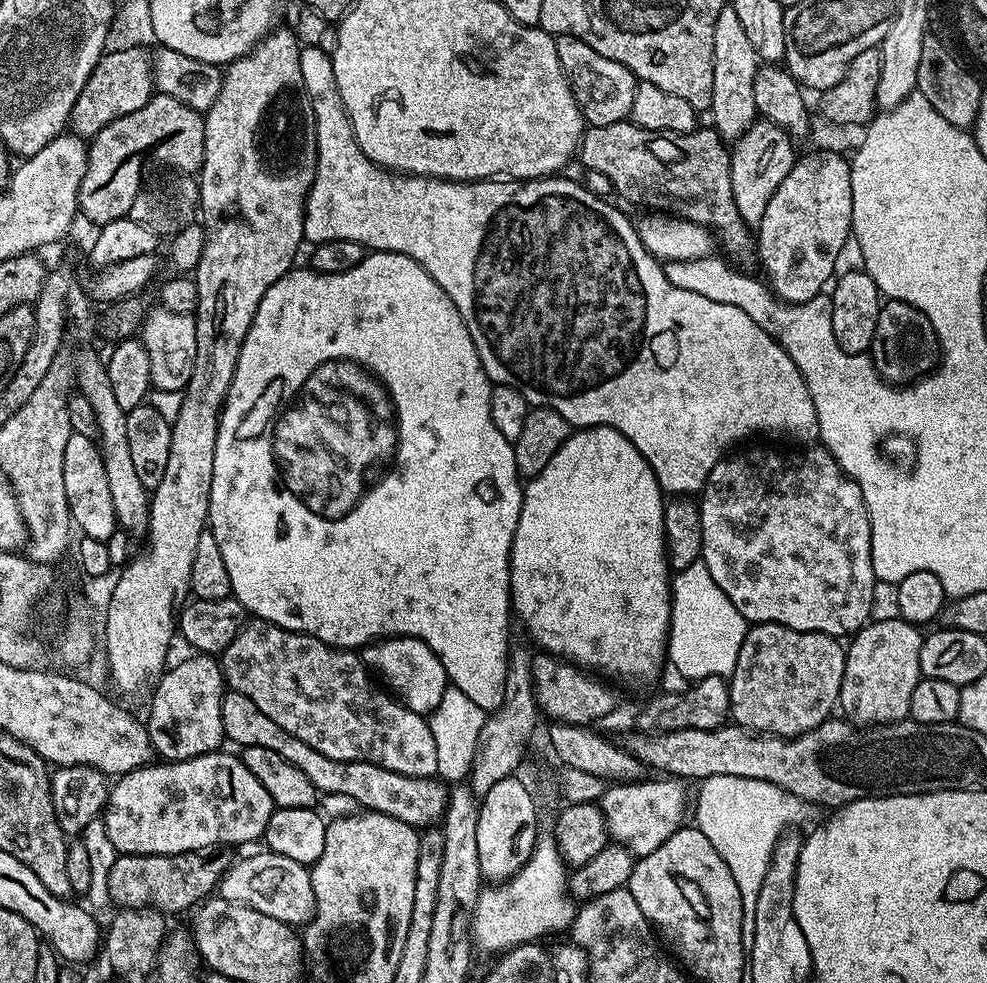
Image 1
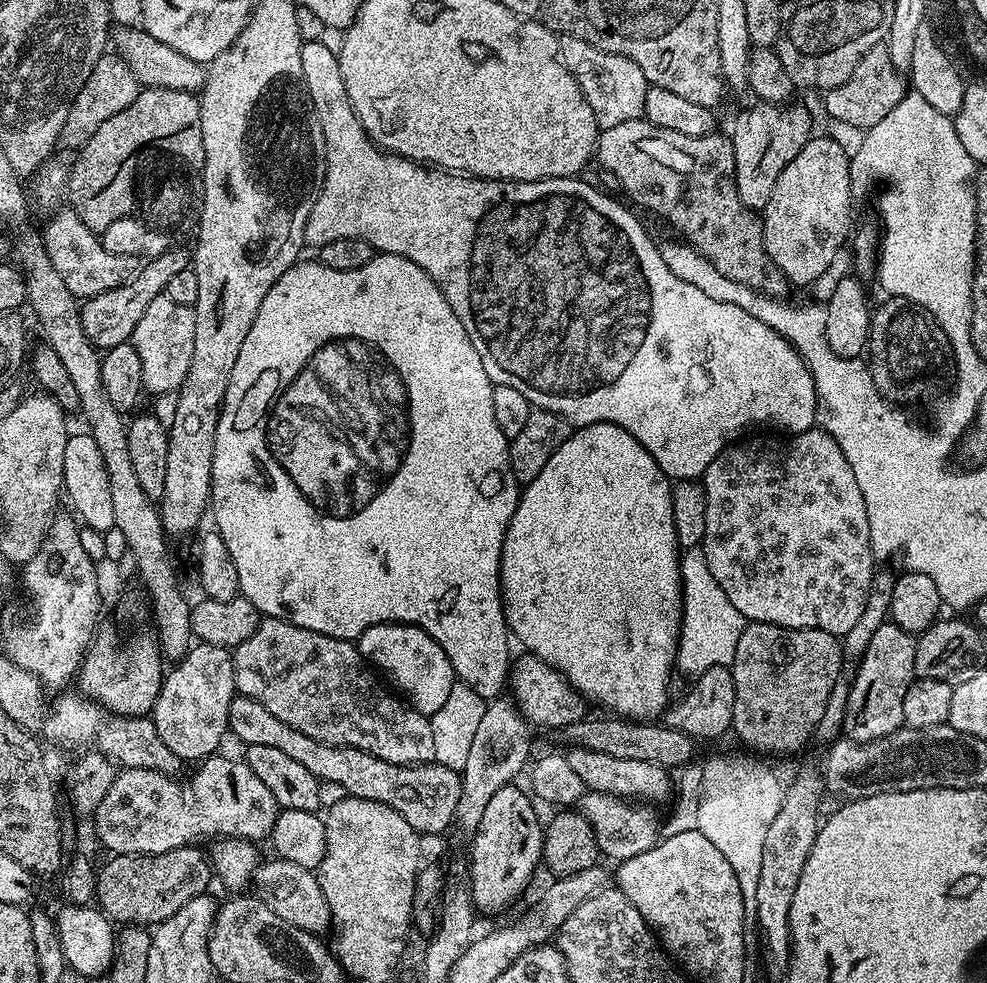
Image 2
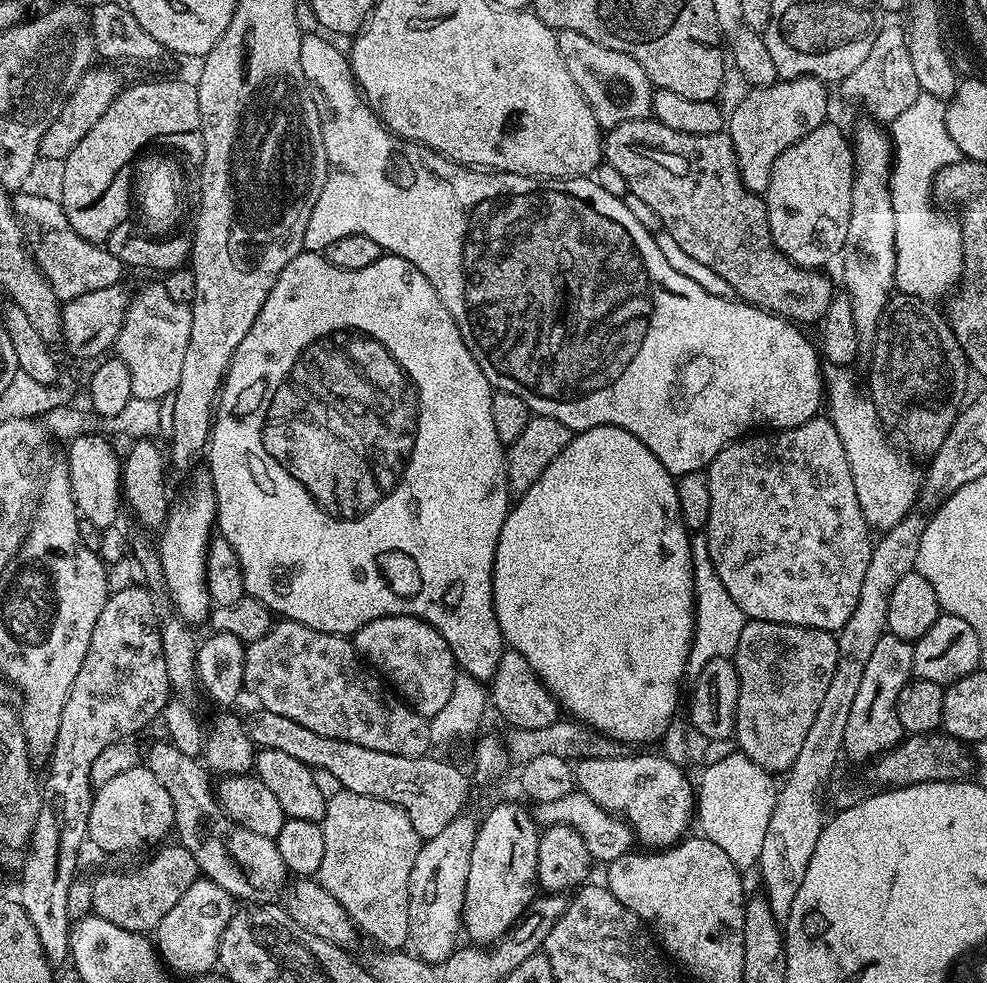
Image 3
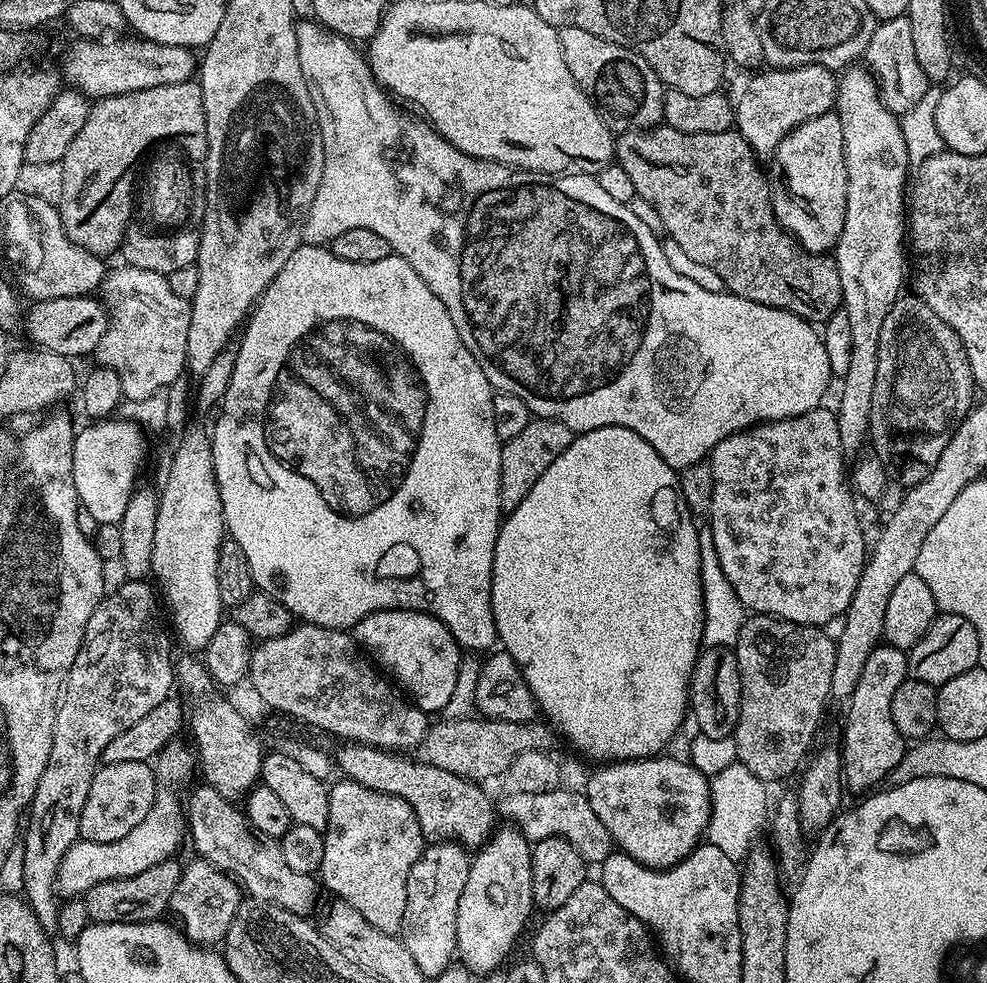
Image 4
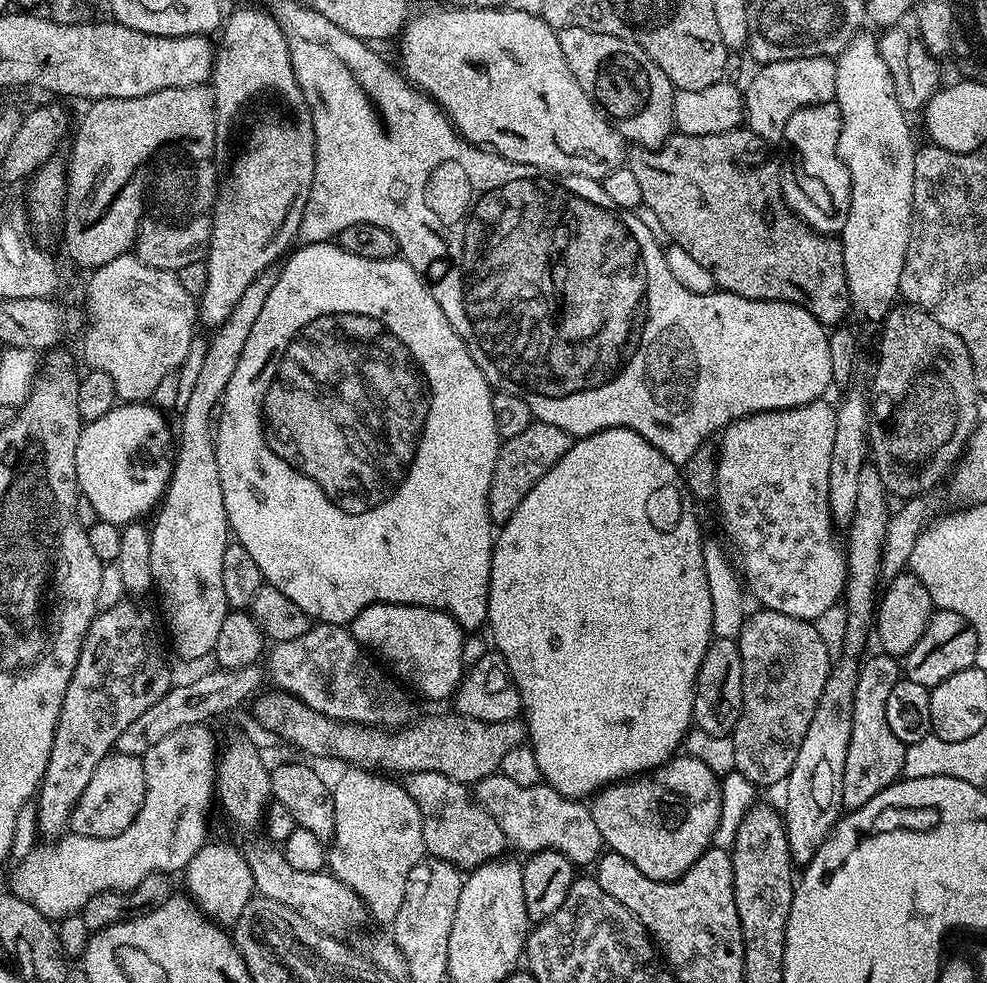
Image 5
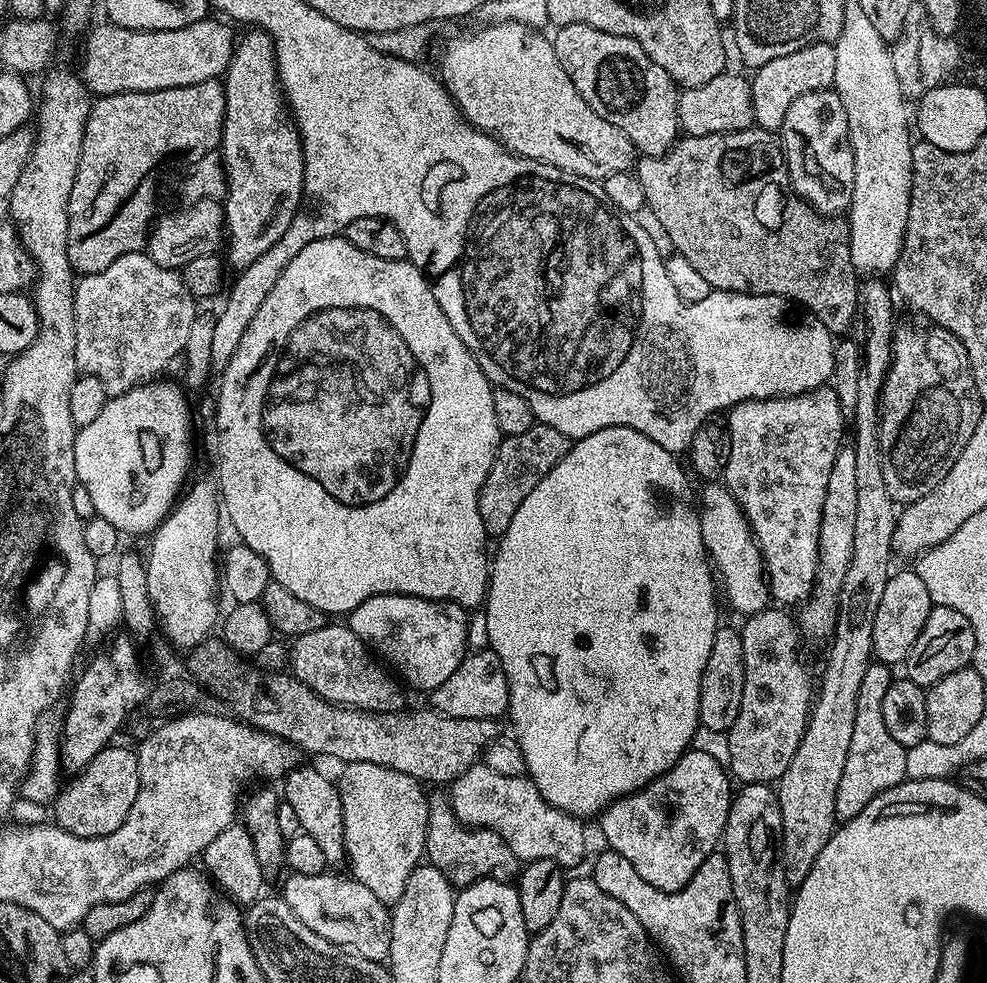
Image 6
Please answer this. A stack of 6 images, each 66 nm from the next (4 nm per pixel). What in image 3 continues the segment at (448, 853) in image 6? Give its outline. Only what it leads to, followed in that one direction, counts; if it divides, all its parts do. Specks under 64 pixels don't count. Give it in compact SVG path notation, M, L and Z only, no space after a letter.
M265 708L255 711L249 714L248 720L246 716L246 727L257 749L282 750L311 769L330 770L330 774L338 777L343 791L399 804L400 809L408 813L421 841L434 838L434 834L446 830L448 823L465 811L464 803L468 800L467 774L444 760L435 760L435 755L402 758L398 754L382 754L382 750L366 750L366 746L358 746L354 742L314 734L314 730L306 730L306 726L294 722L294 718L274 714Z

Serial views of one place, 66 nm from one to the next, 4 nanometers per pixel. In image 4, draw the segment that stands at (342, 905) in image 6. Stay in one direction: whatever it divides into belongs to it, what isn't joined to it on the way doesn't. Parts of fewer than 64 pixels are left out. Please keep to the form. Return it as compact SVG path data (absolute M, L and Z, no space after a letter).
M203 782L197 784L197 788L186 796L186 836L190 844L192 840L193 846L196 847L195 855L199 859L208 860L214 867L221 868L223 872L227 872L251 899L263 900L266 904L276 904L280 908L290 910L295 916L307 917L308 911L312 907L314 907L313 909L317 907L317 877L298 874L298 870L286 866L279 840L262 834L262 830L255 828L247 815L241 809L240 812L236 809L237 805L233 801L222 798L222 794L218 794L218 790L214 790L209 784Z

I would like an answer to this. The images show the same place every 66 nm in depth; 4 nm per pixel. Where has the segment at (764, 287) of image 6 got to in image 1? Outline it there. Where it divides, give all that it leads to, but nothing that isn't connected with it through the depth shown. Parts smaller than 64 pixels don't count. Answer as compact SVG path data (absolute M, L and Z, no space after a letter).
M619 120L610 126L589 127L580 140L578 160L581 160L588 170L602 174L608 180L611 191L616 191L622 199L629 200L632 204L645 204L645 209L648 210L681 216L683 220L711 230L718 237L719 247L721 244L733 261L748 260L751 256L753 259L754 232L740 217L738 206L734 202L730 148L715 128L700 126L694 132L674 134L646 130L628 120Z

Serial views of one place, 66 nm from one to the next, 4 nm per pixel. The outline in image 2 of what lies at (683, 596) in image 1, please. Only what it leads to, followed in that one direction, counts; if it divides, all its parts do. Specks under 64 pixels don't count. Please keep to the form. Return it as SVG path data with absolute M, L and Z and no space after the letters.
M703 547L687 549L681 555L680 582L684 610L680 619L676 668L684 671L689 678L695 678L714 666L731 666L734 662L734 650L738 650L738 638L742 638L746 621L730 603L730 598L726 598L726 590L718 586L714 574L710 574Z

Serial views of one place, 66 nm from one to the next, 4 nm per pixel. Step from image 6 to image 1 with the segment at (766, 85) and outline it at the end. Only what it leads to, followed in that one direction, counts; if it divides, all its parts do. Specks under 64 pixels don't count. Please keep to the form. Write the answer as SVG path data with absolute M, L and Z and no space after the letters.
M760 118L731 145L734 202L738 206L738 214L749 226L760 225L770 198L774 198L774 190L782 186L782 178L786 178L786 174L790 174L796 164L798 151L792 144L795 144L793 137L789 136L787 130Z

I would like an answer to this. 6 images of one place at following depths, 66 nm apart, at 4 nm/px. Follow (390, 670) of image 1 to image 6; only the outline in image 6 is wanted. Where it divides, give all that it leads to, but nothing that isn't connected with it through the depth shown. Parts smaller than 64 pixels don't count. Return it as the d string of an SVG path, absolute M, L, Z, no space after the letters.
M378 594L347 613L346 623L354 634L405 685L431 694L464 660L468 616L450 600L427 600L406 594Z

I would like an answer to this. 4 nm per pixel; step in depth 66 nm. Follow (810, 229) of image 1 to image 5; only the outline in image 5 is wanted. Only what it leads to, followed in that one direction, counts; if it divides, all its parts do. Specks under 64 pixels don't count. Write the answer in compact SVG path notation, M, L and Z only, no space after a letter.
M815 104L806 106L795 112L786 122L783 143L788 144L788 168L783 169L780 177L780 189L784 192L784 202L815 232L839 234L846 226L846 218L850 210L850 174L840 157L838 138L840 137L840 107L831 104Z

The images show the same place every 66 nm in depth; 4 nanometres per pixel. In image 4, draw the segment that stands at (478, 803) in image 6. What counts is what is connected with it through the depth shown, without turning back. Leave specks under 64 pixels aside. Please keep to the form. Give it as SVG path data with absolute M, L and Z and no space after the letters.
M561 786L554 790L546 790L546 794L526 794L525 792L509 791L509 796L504 801L499 801L498 812L505 821L511 822L520 829L520 833L530 842L561 836L578 850L578 854L584 859L585 865L599 866L612 851L612 835L606 826L594 814L590 802L584 797L583 791L571 792L567 786Z

